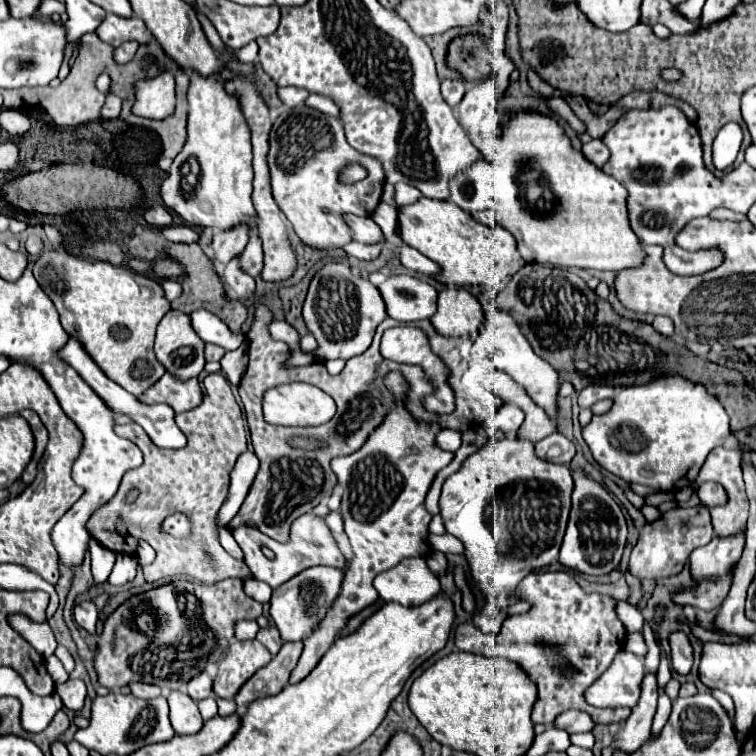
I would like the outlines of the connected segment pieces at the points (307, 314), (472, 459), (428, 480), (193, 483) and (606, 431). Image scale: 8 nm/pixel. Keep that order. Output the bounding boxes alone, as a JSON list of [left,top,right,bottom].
[[304,261,386,359],[440,433,574,633],[290,371,454,683],[88,373,252,585],[582,375,730,491]]

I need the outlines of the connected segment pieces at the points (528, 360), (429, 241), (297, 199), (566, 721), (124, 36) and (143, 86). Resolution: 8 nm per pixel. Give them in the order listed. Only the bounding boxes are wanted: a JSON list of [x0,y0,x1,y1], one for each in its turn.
[[474,303,558,417],[398,197,516,287],[268,105,384,249],[554,711,594,733],[96,15,150,45],[136,73,174,119]]

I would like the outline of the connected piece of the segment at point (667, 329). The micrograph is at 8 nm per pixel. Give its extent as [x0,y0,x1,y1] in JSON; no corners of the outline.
[652,316,674,337]

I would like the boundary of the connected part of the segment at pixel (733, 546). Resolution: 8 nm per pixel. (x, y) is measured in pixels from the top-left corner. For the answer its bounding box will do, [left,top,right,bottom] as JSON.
[690,531,746,579]

